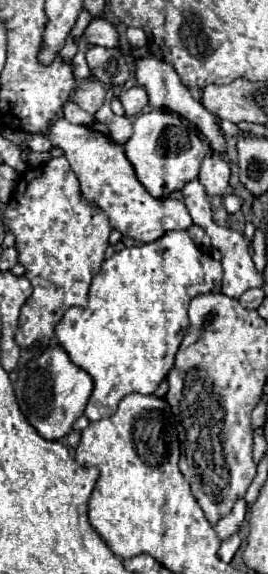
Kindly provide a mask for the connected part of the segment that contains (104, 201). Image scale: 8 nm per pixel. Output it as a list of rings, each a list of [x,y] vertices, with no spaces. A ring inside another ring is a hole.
[[[57,119],[49,127],[49,139],[55,147],[63,149],[73,173],[81,183],[83,197],[97,203],[107,213],[111,227],[117,229],[123,237],[151,243],[171,229],[179,231],[193,225],[187,207],[181,201],[171,197],[155,199],[143,189],[143,185],[135,177],[133,165],[123,153],[123,147],[113,143],[103,133],[93,131],[85,125],[73,125],[67,119]]]

